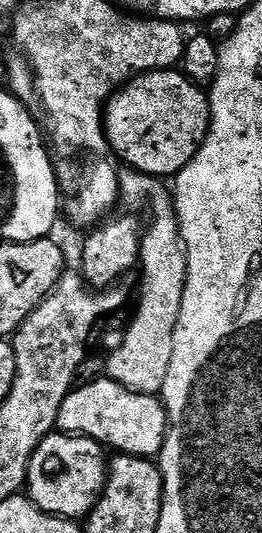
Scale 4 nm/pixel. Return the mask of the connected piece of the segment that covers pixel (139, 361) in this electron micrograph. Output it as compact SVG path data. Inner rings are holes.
M125 169L119 175L120 191L125 198L132 202L145 202L152 209L152 223L147 223L140 239L140 261L138 275L140 274L140 303L136 306L136 315L124 334L124 339L116 346L116 351L106 358L106 374L118 384L128 390L139 394L159 395L166 384L166 372L170 372L170 356L174 348L174 332L178 324L178 316L182 308L182 296L186 284L186 268L188 267L188 254L184 251L184 241L180 235L180 225L176 219L176 208L173 199L163 181L153 178L151 174L141 174L139 170Z

